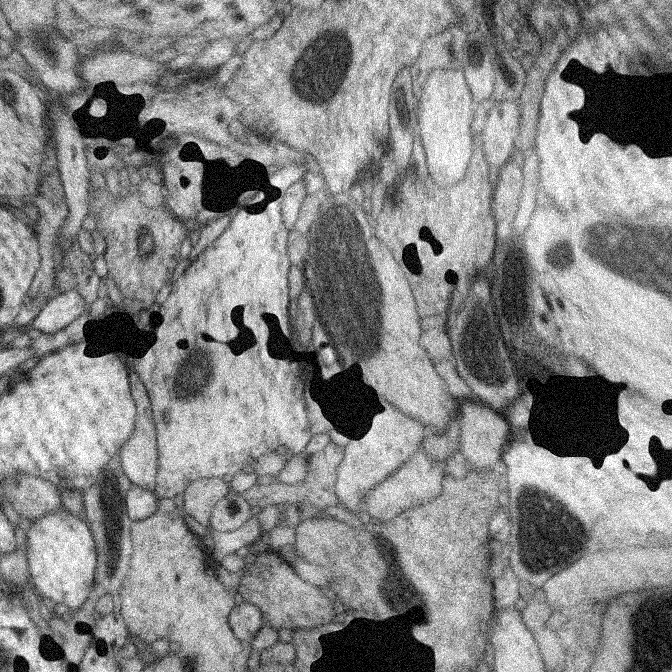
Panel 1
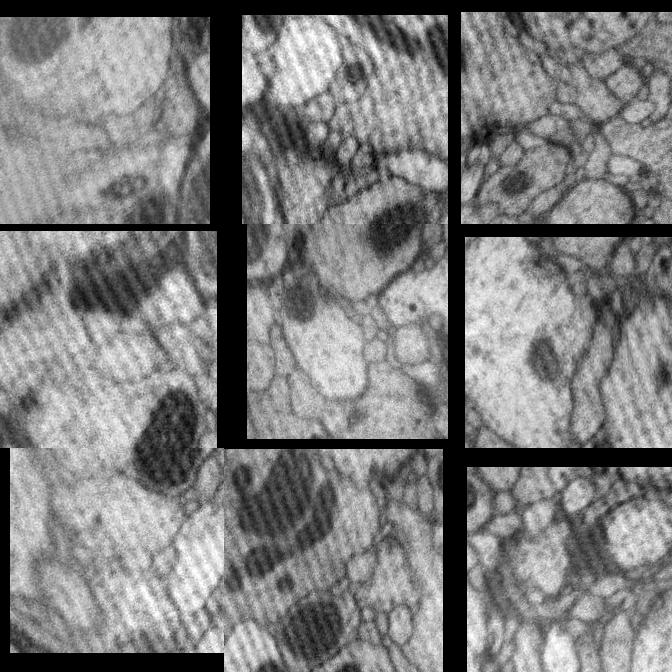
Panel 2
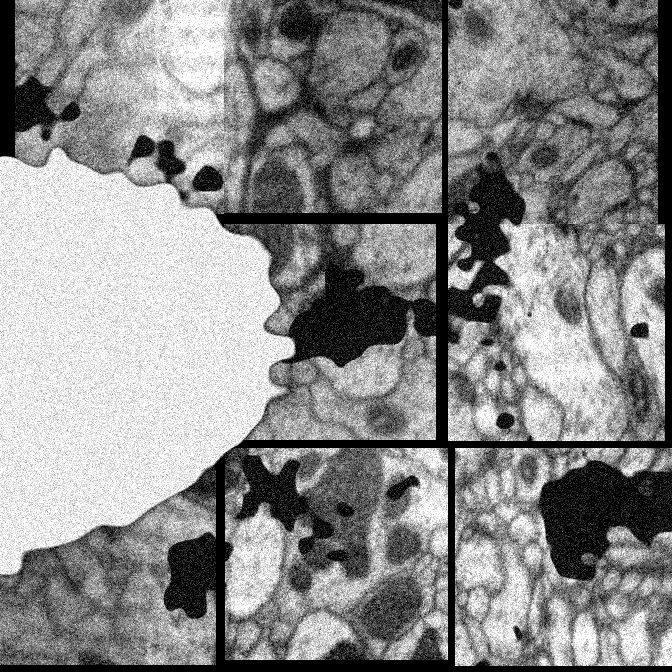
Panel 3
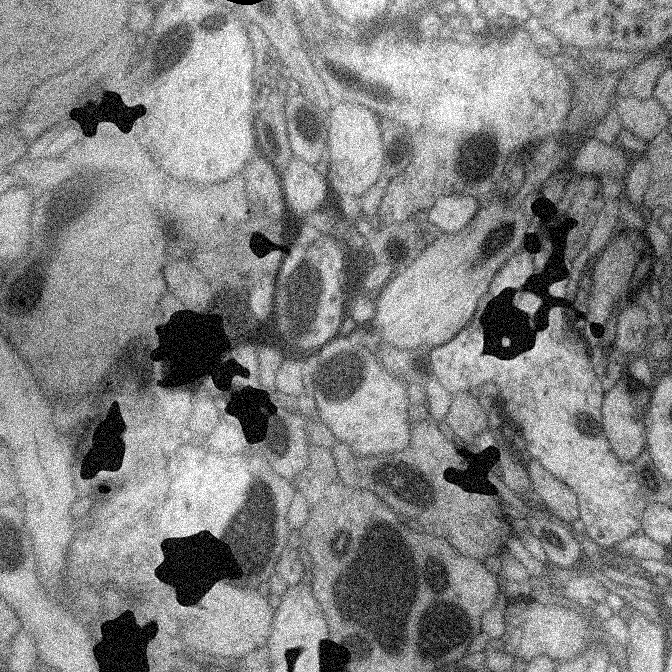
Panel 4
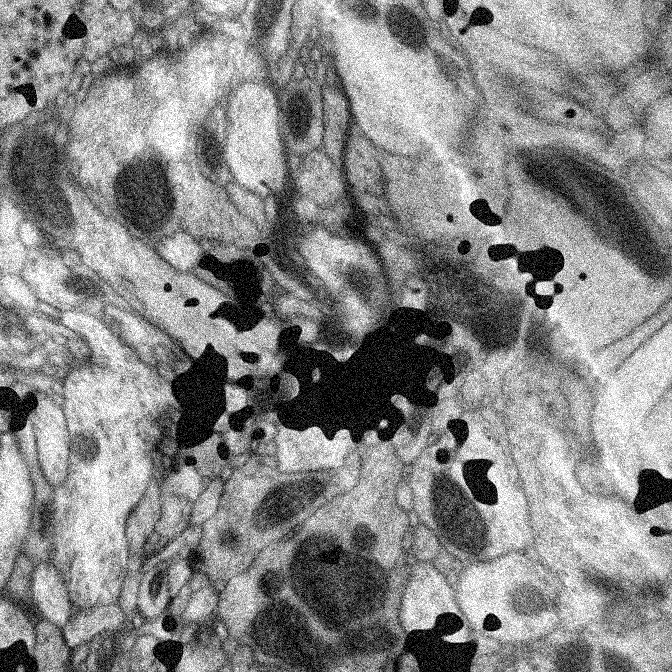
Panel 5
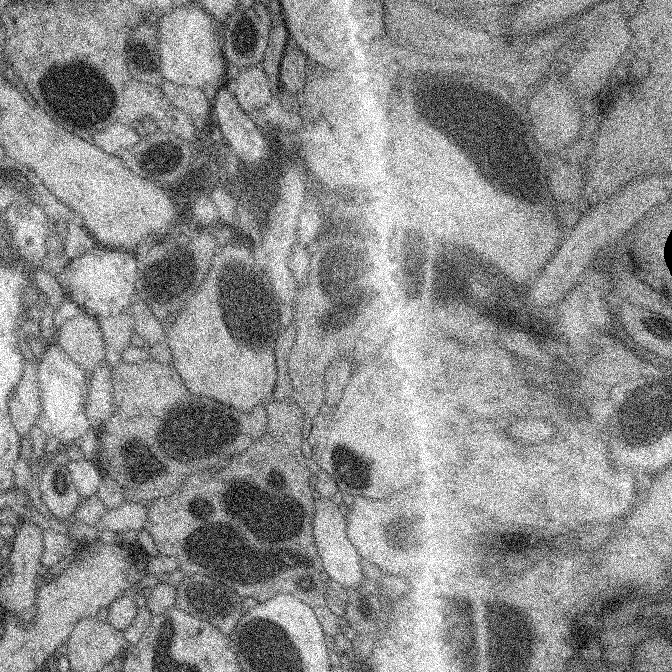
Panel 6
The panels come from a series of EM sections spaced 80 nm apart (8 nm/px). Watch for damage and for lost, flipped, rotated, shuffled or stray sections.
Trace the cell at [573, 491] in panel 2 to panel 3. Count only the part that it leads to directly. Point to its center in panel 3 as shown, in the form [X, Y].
[635, 465]

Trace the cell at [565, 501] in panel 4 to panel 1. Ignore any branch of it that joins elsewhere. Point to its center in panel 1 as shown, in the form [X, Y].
[200, 494]

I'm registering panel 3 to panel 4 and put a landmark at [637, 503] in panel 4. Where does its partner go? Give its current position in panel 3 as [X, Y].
[625, 426]

